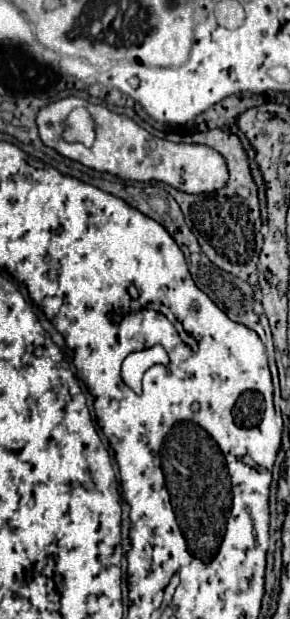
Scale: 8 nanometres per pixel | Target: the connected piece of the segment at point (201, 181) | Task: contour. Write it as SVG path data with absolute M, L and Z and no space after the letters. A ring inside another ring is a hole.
M66 98L42 108L38 112L36 122L38 122L40 138L44 140L46 146L52 146L62 156L78 160L84 166L100 170L100 172L110 172L120 178L142 180L142 182L158 180L186 194L214 192L214 190L224 188L224 184L228 182L228 166L224 164L224 156L220 156L220 152L216 152L214 148L204 146L204 144L174 144L174 142L156 138L150 132L146 132L142 126L138 126L132 118L114 114L104 106L90 104L82 98ZM80 106L88 108L92 120L96 122L96 140L90 148L80 142L66 142L62 138L64 120L74 108L80 108Z

